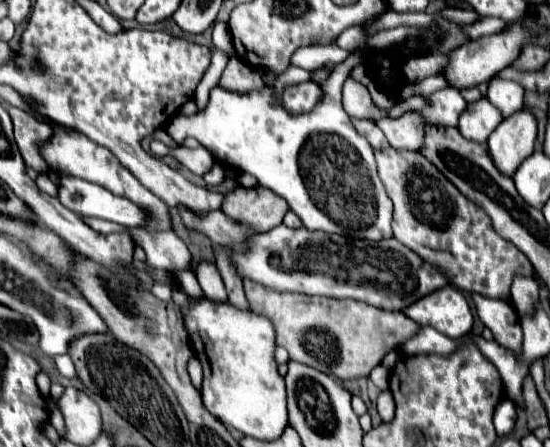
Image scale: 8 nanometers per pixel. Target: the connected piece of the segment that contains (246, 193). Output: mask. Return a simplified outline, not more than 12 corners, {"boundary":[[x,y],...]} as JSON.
{"boundary":[[237,187],[223,213],[259,233],[283,223],[283,197],[267,187]]}

